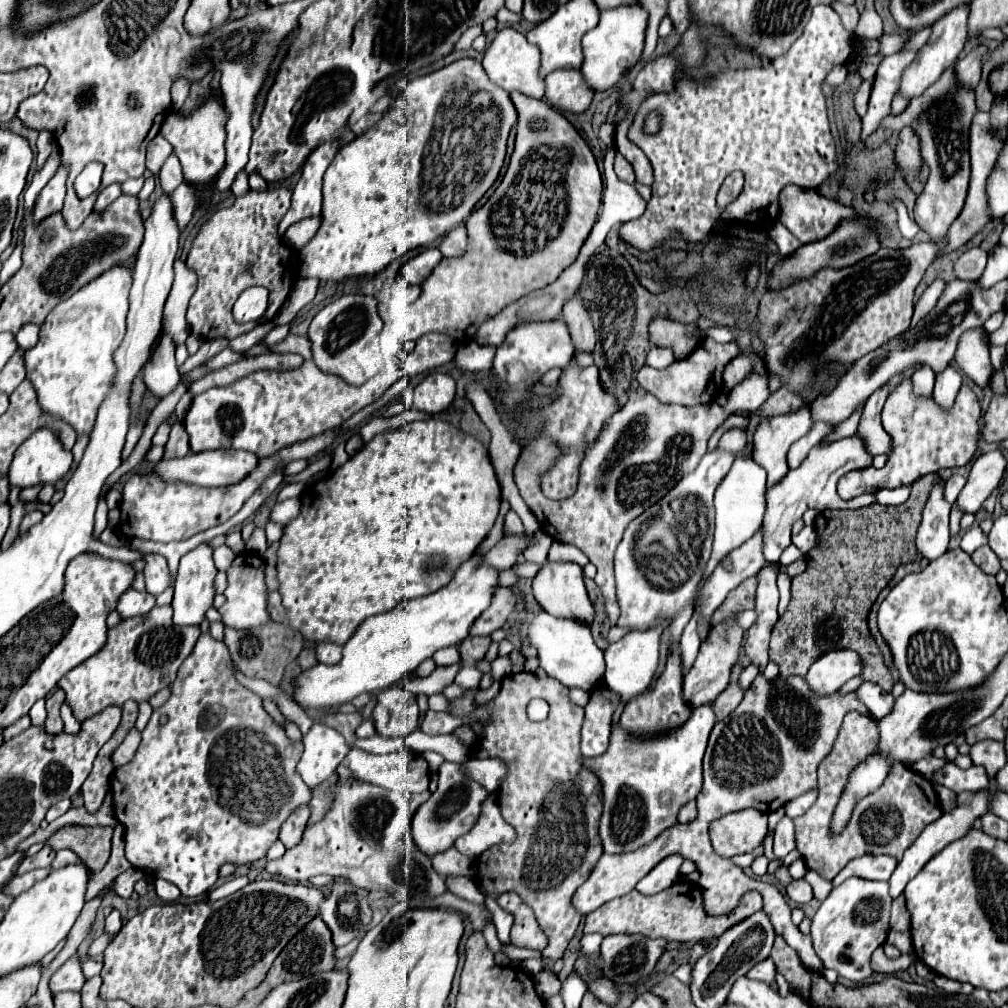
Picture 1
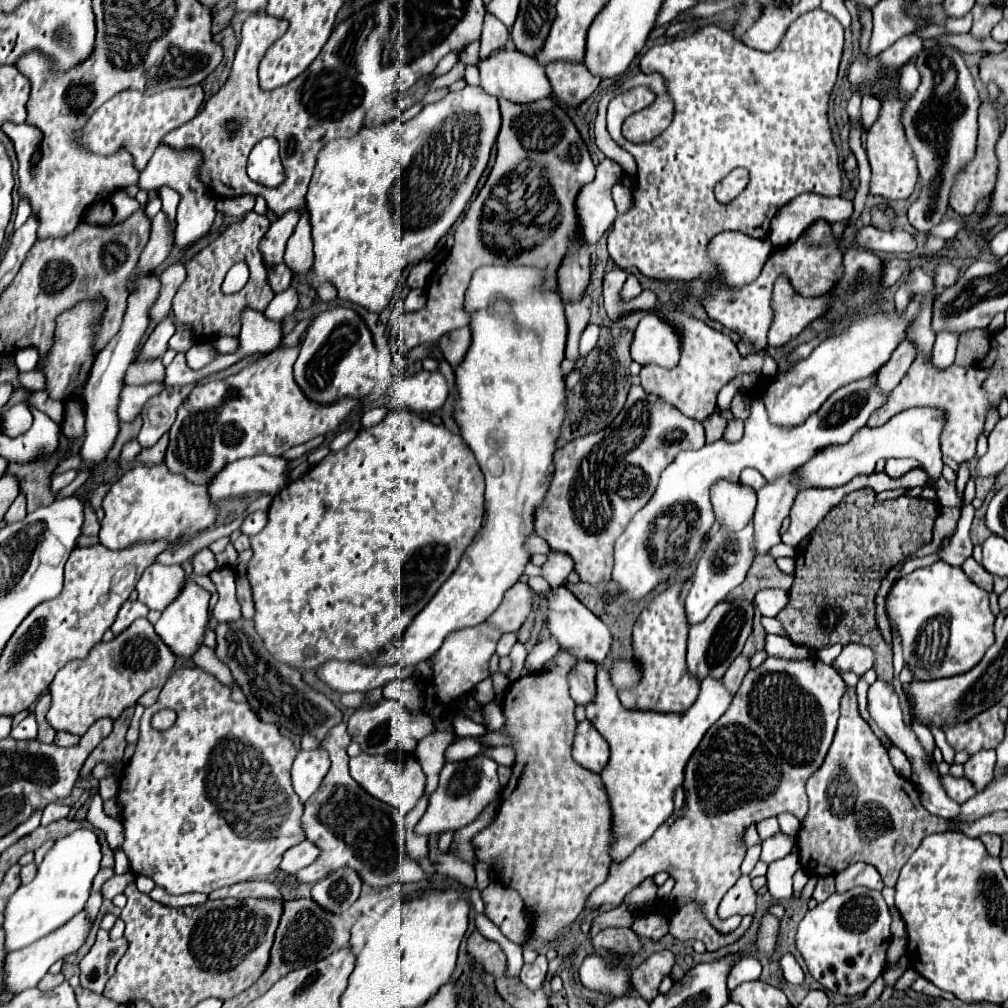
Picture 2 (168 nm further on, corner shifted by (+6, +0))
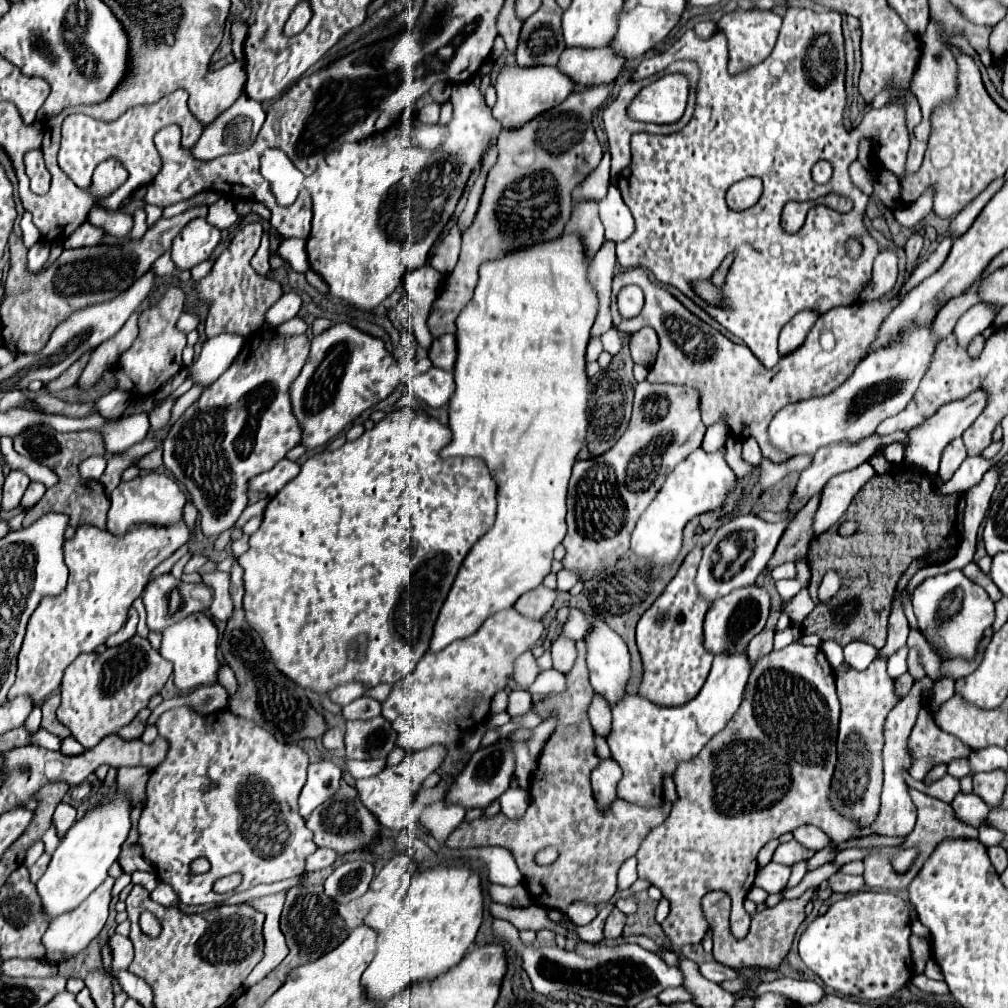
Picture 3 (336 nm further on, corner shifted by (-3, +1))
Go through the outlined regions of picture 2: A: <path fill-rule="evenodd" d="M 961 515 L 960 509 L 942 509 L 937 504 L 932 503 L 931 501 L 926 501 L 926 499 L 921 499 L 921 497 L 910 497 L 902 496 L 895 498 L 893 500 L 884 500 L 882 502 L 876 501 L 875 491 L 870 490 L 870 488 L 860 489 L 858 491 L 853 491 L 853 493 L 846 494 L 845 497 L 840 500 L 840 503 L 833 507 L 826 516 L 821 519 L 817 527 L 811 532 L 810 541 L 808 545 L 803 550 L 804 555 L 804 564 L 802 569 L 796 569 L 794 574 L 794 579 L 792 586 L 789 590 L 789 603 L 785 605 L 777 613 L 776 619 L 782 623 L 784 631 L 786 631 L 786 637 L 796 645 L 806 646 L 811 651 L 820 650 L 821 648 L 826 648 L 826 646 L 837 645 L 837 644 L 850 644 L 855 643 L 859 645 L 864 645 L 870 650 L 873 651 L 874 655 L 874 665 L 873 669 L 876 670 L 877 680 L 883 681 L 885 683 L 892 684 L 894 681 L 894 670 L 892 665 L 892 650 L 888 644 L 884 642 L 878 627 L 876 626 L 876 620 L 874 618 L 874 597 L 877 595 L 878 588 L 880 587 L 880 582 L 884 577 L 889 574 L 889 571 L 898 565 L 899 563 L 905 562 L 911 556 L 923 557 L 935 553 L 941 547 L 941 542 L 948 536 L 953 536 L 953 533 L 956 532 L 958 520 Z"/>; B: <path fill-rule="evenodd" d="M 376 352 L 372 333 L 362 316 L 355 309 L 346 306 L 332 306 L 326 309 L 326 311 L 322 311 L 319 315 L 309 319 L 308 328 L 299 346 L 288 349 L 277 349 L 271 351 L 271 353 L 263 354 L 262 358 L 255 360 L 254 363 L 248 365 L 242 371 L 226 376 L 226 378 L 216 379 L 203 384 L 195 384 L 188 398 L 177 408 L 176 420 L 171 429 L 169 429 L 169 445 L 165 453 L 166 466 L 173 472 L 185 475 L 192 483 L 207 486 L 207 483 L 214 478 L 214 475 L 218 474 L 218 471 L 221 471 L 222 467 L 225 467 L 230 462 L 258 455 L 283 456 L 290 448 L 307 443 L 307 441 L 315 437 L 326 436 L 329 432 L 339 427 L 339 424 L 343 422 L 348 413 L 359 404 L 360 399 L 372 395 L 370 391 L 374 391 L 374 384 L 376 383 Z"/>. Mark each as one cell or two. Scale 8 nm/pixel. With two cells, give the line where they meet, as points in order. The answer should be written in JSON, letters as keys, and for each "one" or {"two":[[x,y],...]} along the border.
{"A":{"two":[[941,508],[932,525],[932,538],[915,555]]},"B":{"two":[[299,346],[292,363],[293,379],[308,397],[323,403],[344,395],[359,399]]}}

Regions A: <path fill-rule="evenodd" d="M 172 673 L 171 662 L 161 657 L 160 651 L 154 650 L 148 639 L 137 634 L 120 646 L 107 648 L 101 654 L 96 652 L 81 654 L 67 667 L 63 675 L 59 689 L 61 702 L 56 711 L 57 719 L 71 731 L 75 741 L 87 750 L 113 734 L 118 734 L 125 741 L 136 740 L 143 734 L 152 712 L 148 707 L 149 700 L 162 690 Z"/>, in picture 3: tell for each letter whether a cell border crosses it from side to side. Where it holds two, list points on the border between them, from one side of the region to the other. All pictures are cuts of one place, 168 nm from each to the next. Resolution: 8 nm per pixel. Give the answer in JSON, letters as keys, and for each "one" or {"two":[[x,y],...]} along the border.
{"A":{"two":[[147,707],[143,707],[118,733]]}}

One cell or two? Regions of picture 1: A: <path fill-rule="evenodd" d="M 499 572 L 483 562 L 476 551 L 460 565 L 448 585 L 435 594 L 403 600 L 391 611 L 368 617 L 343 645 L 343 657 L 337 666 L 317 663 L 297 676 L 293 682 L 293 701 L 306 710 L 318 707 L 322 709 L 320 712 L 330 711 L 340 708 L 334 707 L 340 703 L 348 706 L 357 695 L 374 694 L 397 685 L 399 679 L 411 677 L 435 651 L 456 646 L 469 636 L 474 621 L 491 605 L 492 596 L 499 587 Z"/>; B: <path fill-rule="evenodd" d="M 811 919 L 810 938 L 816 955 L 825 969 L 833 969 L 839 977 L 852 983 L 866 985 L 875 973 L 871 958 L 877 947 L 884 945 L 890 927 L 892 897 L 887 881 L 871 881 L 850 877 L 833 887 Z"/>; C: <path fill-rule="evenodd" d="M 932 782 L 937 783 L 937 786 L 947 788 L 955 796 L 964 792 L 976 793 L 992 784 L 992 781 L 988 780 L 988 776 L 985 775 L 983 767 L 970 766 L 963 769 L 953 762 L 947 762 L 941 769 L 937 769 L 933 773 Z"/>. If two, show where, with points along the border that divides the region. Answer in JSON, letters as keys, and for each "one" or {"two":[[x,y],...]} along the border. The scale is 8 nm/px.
{"A":"one","B":"one","C":"one"}

